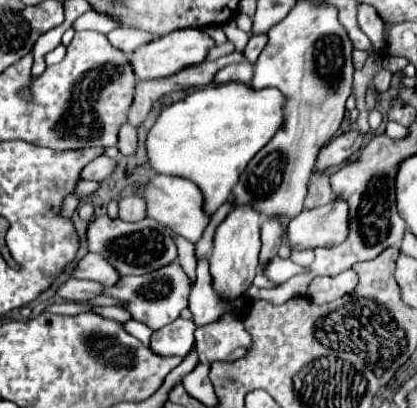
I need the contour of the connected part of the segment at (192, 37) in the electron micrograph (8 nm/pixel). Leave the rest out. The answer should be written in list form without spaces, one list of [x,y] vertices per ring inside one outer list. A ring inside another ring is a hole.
[[[179,29],[141,45],[127,59],[135,77],[143,81],[143,79],[153,79],[153,77],[173,75],[173,71],[181,71],[181,67],[189,67],[189,63],[201,63],[201,59],[205,59],[205,55],[209,53],[213,45],[215,41],[201,29]]]

